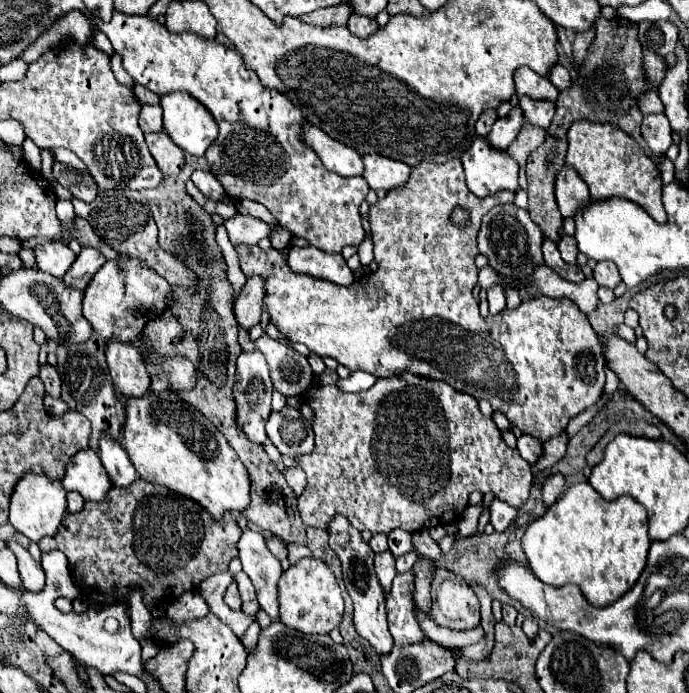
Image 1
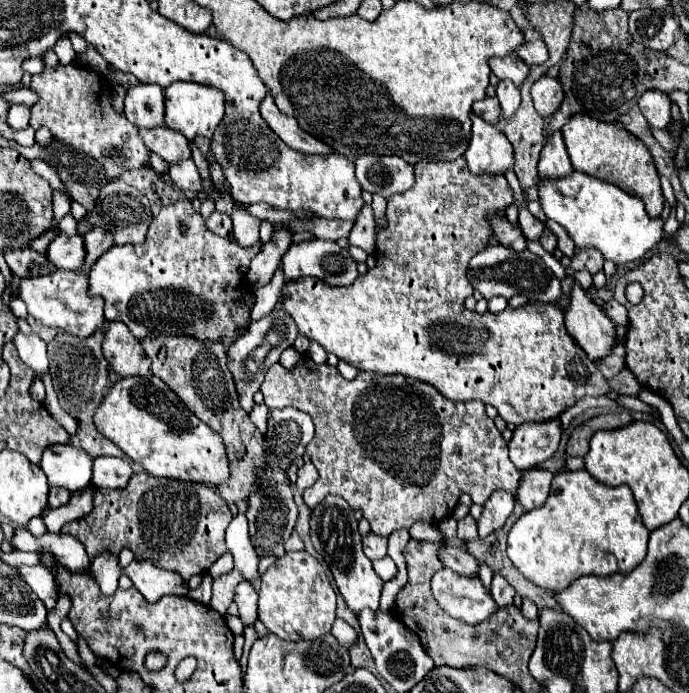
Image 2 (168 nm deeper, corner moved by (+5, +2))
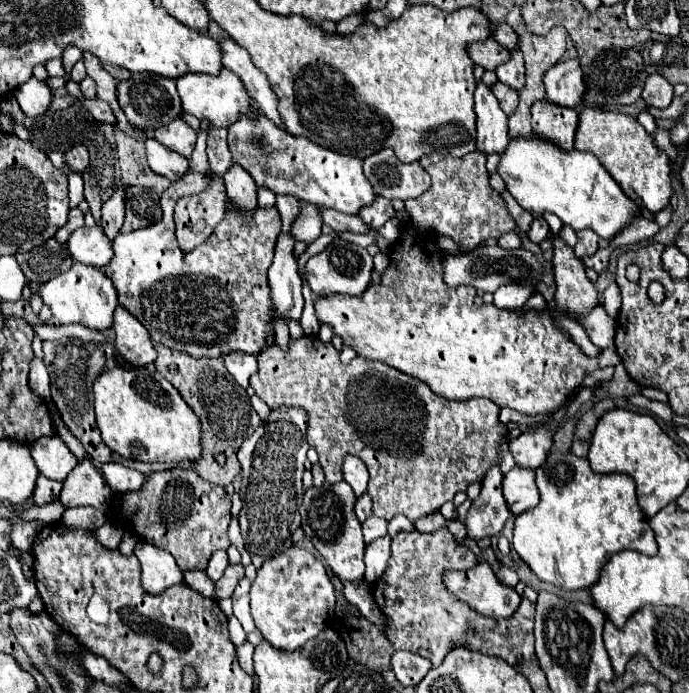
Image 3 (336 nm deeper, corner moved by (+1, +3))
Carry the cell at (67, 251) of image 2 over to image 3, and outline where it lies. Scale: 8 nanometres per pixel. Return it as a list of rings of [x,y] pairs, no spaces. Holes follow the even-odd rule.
[[[101,225],[77,229],[69,237],[67,249],[71,251],[71,257],[75,261],[85,265],[95,265],[97,269],[103,269],[113,257],[111,239],[107,239]]]

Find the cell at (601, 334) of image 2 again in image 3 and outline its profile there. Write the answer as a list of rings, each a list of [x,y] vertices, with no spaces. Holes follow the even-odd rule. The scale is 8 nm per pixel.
[[[549,233],[553,243],[553,277],[555,277],[555,303],[561,313],[575,319],[575,313],[587,313],[591,305],[599,303],[593,283],[585,275],[585,265],[573,249],[559,237]]]

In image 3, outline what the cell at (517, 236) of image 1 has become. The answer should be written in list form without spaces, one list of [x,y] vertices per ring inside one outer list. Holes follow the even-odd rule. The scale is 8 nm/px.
[[[511,231],[511,233],[501,235],[497,239],[497,245],[503,247],[503,249],[515,249],[515,247],[521,247],[521,239],[519,239],[519,235],[515,231]]]

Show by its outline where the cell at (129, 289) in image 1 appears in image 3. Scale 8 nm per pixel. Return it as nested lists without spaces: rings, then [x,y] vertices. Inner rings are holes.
[[[189,169],[181,179],[177,181],[171,181],[171,185],[161,193],[161,207],[163,207],[163,217],[159,223],[155,223],[153,227],[143,227],[143,229],[137,229],[137,231],[131,231],[131,233],[119,233],[115,239],[113,239],[113,249],[115,249],[115,255],[111,259],[111,263],[103,269],[107,273],[107,277],[115,283],[115,289],[119,293],[119,303],[129,309],[143,325],[145,329],[151,333],[151,339],[153,343],[161,343],[165,347],[171,347],[171,349],[177,349],[177,351],[185,351],[189,353],[191,357],[195,359],[201,359],[201,357],[225,357],[229,355],[231,351],[245,351],[245,353],[259,353],[263,347],[265,347],[265,339],[271,335],[273,331],[273,309],[271,309],[271,287],[269,287],[269,281],[267,281],[267,269],[271,267],[271,261],[273,261],[273,247],[275,247],[275,239],[279,235],[279,225],[281,225],[281,219],[276,207],[269,207],[269,209],[263,209],[263,207],[255,207],[255,215],[243,211],[239,213],[239,209],[233,207],[231,199],[227,199],[229,207],[227,207],[227,213],[223,217],[223,221],[215,227],[215,231],[209,235],[209,239],[201,245],[197,245],[195,249],[191,251],[181,251],[179,243],[177,243],[177,237],[175,237],[175,223],[173,223],[173,207],[177,203],[177,199],[181,199],[183,195],[195,195],[195,193],[201,193],[209,187],[211,183],[211,177],[205,175],[205,173],[197,173],[193,169]]]

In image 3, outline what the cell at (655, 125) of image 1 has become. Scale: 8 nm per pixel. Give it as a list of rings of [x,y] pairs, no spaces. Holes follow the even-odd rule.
[[[655,73],[655,75],[647,77],[641,97],[645,99],[647,105],[665,109],[665,107],[669,107],[671,99],[673,99],[673,85],[663,75]]]

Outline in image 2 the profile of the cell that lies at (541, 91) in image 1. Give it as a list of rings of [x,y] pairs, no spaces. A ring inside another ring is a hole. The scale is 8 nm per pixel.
[[[507,56],[507,58],[491,58],[491,70],[501,80],[511,80],[517,88],[523,86],[523,82],[529,78],[529,66],[519,60],[519,56]]]

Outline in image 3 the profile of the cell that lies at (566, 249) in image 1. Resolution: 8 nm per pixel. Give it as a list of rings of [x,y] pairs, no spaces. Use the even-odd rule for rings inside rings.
[[[535,217],[535,221],[531,221],[531,225],[529,225],[527,237],[529,237],[533,243],[539,243],[539,241],[543,241],[543,239],[547,237],[547,233],[549,233],[547,221],[545,221],[543,217]]]

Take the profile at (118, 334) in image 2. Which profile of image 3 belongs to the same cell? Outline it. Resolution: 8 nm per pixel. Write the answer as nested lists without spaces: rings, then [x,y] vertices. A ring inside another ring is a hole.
[[[121,305],[115,309],[113,331],[115,331],[115,347],[127,363],[141,367],[155,361],[157,353],[153,349],[149,331],[139,321],[135,321],[135,317]]]

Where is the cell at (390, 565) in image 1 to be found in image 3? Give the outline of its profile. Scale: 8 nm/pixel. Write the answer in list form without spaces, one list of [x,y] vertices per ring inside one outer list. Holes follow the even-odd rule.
[[[371,515],[361,525],[363,525],[363,537],[365,537],[365,541],[373,541],[375,537],[385,537],[387,535],[387,521],[383,517]]]

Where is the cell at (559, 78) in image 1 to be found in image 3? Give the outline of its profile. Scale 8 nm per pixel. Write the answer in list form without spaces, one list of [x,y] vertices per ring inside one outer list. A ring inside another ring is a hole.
[[[507,23],[493,27],[491,35],[493,35],[493,39],[495,39],[497,43],[501,43],[501,45],[507,47],[507,49],[515,49],[515,47],[517,47],[517,35],[513,33],[513,29],[511,29]]]

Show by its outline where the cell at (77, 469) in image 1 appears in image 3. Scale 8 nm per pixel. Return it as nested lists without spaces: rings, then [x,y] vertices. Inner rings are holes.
[[[39,437],[29,445],[29,453],[39,469],[41,475],[55,479],[55,481],[65,481],[69,471],[77,465],[75,455],[69,451],[69,447],[57,437]]]

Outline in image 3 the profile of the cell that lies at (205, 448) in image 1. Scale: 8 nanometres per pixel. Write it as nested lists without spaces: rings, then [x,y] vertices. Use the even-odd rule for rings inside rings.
[[[147,367],[105,369],[93,383],[95,417],[103,443],[113,453],[137,461],[195,461],[201,457],[199,419],[161,373]]]

